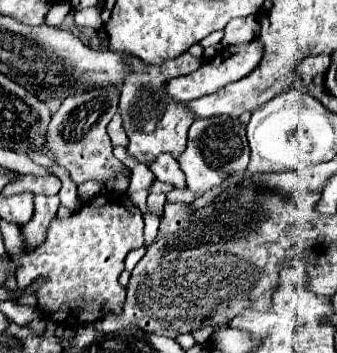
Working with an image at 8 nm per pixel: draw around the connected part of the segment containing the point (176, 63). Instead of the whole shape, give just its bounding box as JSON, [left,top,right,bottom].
[117,52,199,164]

